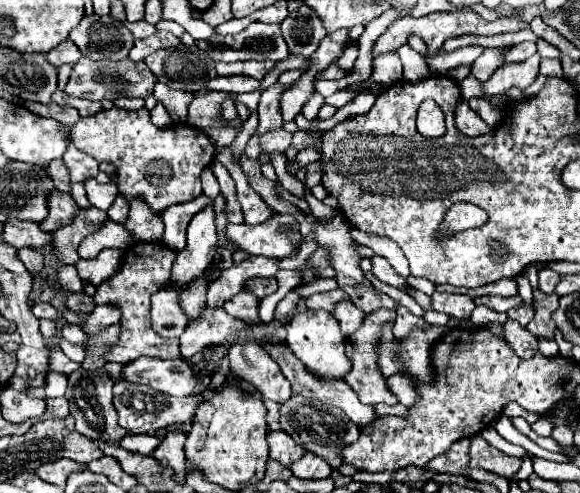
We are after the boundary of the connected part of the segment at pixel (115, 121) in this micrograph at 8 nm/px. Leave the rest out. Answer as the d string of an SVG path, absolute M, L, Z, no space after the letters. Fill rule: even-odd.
M111 108L111 110L101 110L95 116L87 116L87 118L79 118L79 122L71 128L71 140L75 144L77 150L83 150L85 154L93 156L97 162L109 162L111 166L115 166L117 170L117 186L123 198L127 198L127 202L141 198L143 202L147 202L147 206L151 208L153 214L161 216L161 212L167 206L173 204L183 204L189 200L195 200L197 196L201 196L201 172L203 168L207 168L213 162L215 156L215 148L211 146L211 140L207 138L207 134L203 134L197 128L191 128L187 124L177 124L171 128L155 128L149 120L149 110L141 108L141 110L121 110L121 108Z

